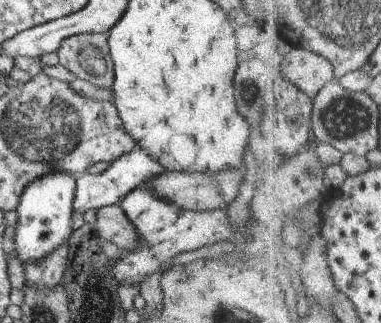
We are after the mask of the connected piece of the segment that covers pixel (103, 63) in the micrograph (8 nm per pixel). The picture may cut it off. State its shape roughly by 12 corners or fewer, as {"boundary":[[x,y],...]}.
{"boundary":[[107,33],[64,39],[55,53],[76,79],[110,90]]}

